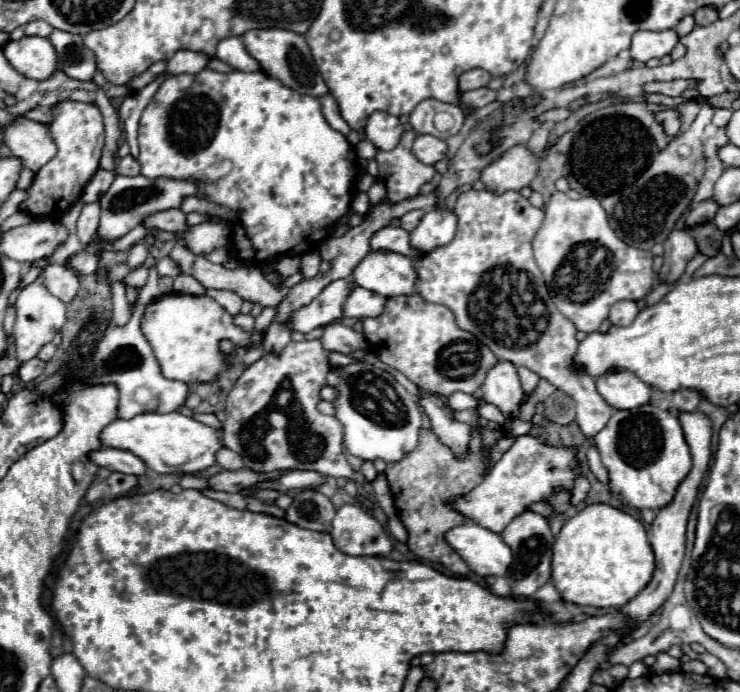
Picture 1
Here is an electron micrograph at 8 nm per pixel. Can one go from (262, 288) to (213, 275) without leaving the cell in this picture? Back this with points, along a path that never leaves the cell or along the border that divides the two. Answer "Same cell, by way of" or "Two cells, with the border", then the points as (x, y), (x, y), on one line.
Same cell, by way of (237, 278)

